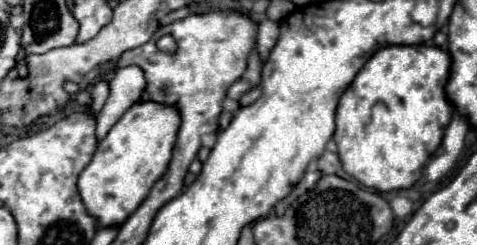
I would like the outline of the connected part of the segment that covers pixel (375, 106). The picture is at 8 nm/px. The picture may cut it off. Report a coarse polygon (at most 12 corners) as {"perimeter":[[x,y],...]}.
{"perimeter":[[391,45],[341,95],[343,171],[409,189],[453,117],[451,57]]}

